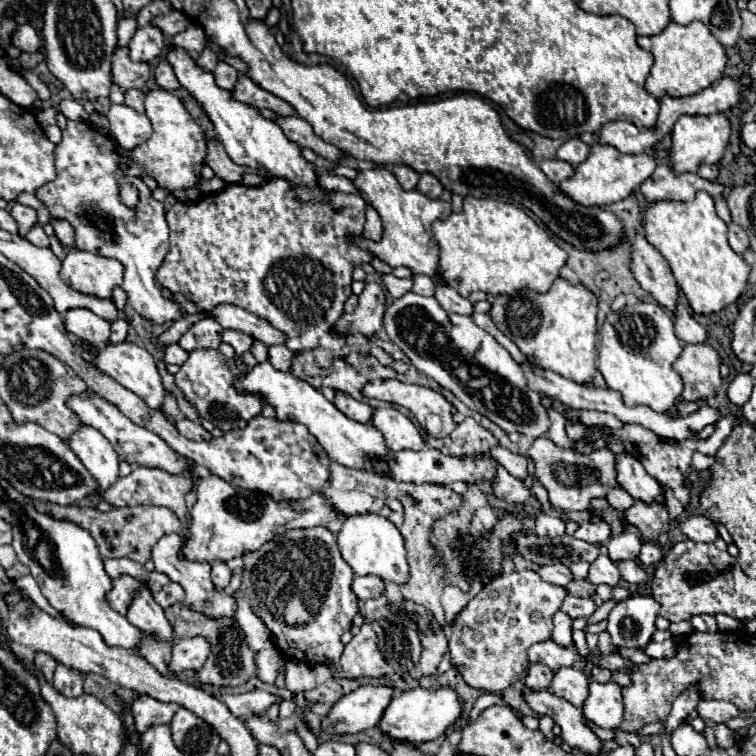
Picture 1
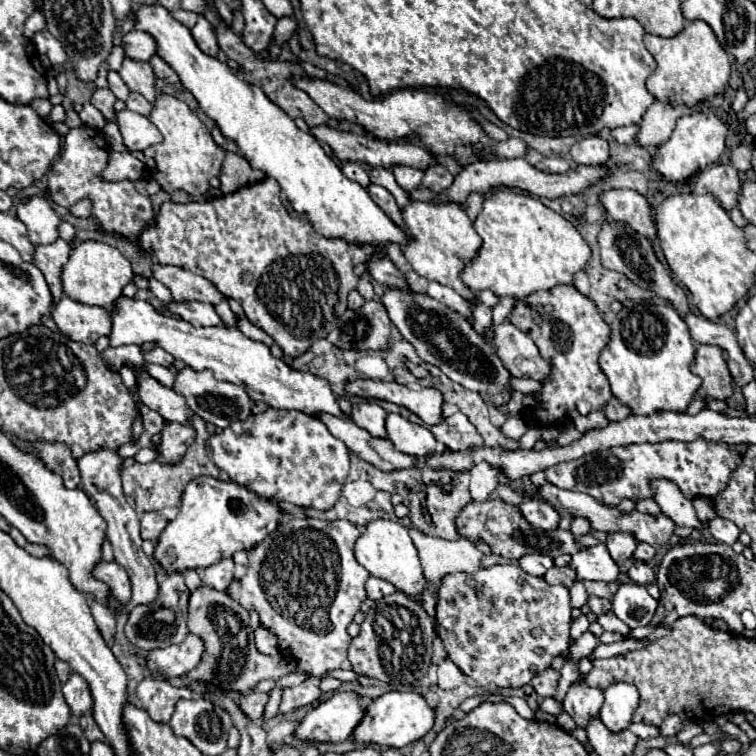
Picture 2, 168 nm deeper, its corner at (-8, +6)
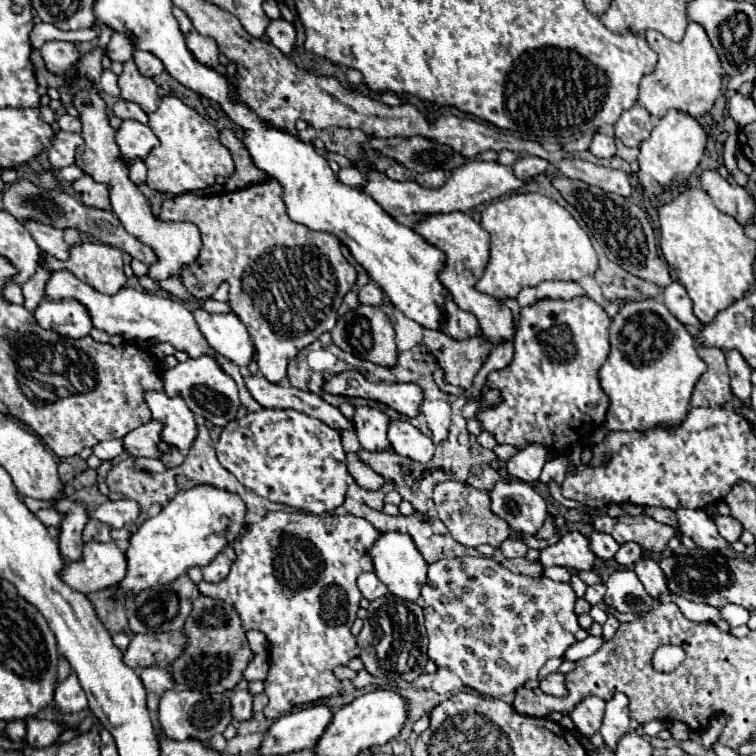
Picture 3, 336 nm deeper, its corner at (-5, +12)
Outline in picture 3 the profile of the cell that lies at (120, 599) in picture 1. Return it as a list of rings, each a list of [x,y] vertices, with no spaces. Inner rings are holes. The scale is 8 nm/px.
[[[85,542],[79,560],[65,562],[61,580],[77,592],[95,592],[119,584],[127,574],[125,554],[111,542]]]

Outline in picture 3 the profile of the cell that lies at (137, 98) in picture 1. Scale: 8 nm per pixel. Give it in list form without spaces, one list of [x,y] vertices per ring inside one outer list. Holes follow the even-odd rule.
[[[117,100],[117,104],[113,106],[113,112],[115,116],[119,116],[121,120],[137,120],[141,124],[147,124],[147,114],[133,102],[123,102],[123,100]]]

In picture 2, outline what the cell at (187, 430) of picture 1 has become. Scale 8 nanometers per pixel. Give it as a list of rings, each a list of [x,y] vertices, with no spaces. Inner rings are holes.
[[[172,422],[168,426],[164,426],[162,430],[162,438],[160,438],[160,446],[158,446],[158,462],[162,464],[170,464],[170,462],[178,462],[186,448],[192,444],[194,440],[194,428],[190,424],[182,426],[178,422]]]

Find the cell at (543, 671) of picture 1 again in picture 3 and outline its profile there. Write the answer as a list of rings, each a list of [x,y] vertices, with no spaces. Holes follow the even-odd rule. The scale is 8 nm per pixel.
[[[553,672],[553,674],[547,674],[545,680],[541,680],[541,686],[539,686],[545,694],[551,694],[551,696],[567,696],[567,688],[565,688],[565,676],[561,672]]]

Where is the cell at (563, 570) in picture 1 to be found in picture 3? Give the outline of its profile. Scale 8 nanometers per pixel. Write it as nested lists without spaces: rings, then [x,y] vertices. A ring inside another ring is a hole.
[[[515,538],[503,540],[503,544],[499,548],[501,548],[501,552],[503,552],[505,558],[517,558],[517,556],[523,558],[527,554],[527,546],[521,540],[515,540]]]

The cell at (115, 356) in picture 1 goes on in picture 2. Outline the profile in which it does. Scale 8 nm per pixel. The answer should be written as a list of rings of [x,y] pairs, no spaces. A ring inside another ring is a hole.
[[[146,370],[136,372],[136,380],[138,380],[138,396],[142,404],[156,410],[164,420],[180,422],[180,424],[188,422],[188,408],[182,394],[178,394],[174,388],[160,384]]]

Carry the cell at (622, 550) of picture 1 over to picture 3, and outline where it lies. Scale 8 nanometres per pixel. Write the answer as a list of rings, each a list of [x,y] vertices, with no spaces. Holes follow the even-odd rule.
[[[593,532],[589,536],[589,548],[591,552],[601,558],[601,560],[609,560],[615,556],[615,552],[619,550],[619,544],[609,536],[609,534],[603,534],[603,532]]]

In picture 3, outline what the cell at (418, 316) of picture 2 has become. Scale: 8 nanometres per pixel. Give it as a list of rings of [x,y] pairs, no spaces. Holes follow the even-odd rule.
[[[365,284],[363,288],[359,288],[358,300],[360,304],[366,304],[371,306],[381,306],[381,302],[385,300],[385,294],[383,294],[383,290],[379,288],[379,286],[375,286],[375,284]]]

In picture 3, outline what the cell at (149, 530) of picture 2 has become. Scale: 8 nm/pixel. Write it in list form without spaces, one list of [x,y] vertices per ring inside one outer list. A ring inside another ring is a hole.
[[[117,500],[117,502],[103,502],[93,512],[91,518],[101,520],[111,528],[123,528],[127,522],[137,520],[139,506],[133,500]]]

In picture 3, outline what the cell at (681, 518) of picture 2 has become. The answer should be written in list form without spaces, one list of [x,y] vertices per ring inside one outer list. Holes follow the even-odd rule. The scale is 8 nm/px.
[[[675,510],[679,518],[679,530],[689,536],[703,550],[727,550],[731,544],[719,534],[713,518],[705,510]]]

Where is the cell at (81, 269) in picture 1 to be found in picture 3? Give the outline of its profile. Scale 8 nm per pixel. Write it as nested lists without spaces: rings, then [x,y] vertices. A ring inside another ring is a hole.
[[[85,242],[71,248],[69,260],[63,262],[43,252],[41,264],[49,270],[71,270],[81,282],[89,284],[101,294],[115,294],[127,284],[127,276],[123,274],[121,250],[101,242]]]

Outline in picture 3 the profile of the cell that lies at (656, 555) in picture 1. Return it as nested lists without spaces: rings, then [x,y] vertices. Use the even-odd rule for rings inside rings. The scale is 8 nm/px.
[[[629,542],[629,544],[621,544],[619,552],[615,554],[615,560],[617,560],[621,566],[631,568],[631,566],[641,558],[641,556],[643,556],[641,546],[635,544],[635,542]]]

